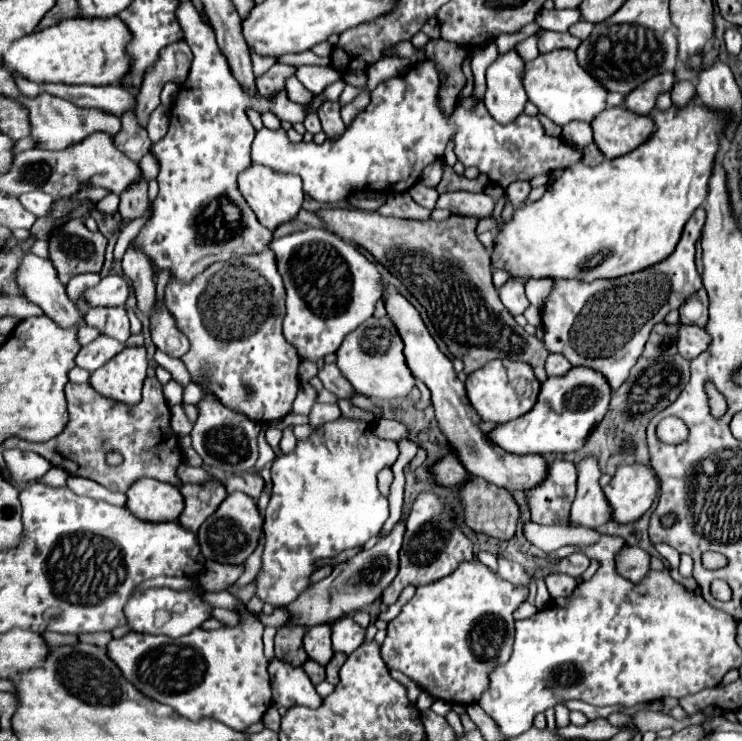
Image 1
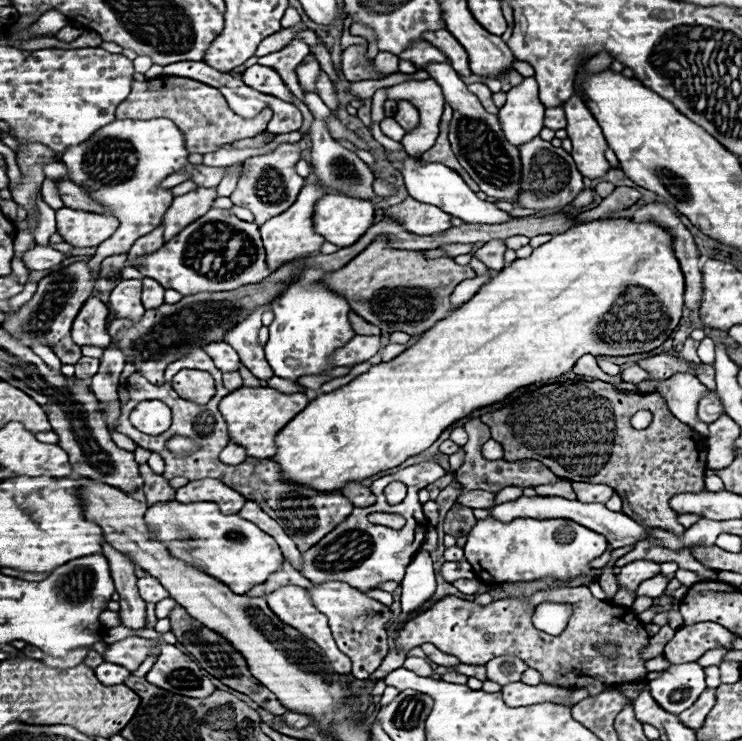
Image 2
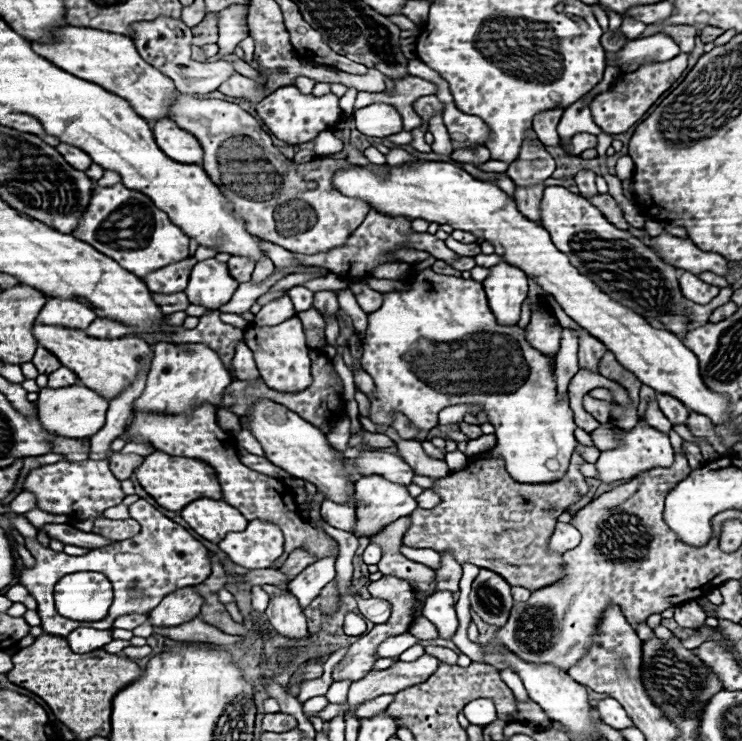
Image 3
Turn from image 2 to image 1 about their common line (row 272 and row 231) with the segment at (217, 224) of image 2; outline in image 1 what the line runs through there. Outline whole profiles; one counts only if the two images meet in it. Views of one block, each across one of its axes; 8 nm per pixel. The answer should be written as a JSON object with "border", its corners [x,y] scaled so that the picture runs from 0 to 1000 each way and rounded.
{"border":[[[259,3],[240,5],[237,27],[248,43],[248,54],[259,65],[261,81],[259,81],[253,105],[245,113],[245,132],[240,124],[240,132],[229,146],[229,173],[224,184],[208,192],[202,200],[202,208],[216,221],[216,232],[210,240],[216,259],[205,275],[208,289],[199,297],[199,302],[191,308],[191,313],[181,321],[181,329],[189,329],[189,335],[199,340],[202,351],[216,364],[226,362],[232,372],[243,372],[243,378],[259,378],[259,372],[264,372],[264,367],[275,364],[280,356],[291,351],[307,351],[315,343],[350,340],[367,324],[367,313],[361,313],[361,308],[356,308],[345,297],[345,289],[340,286],[340,281],[332,275],[329,265],[323,265],[323,256],[318,254],[318,238],[329,227],[334,227],[334,221],[340,221],[337,192],[341,192],[345,182],[344,174],[332,157],[332,146],[340,146],[345,151],[377,151],[377,159],[396,167],[410,162],[410,143],[394,138],[385,121],[372,124],[367,135],[358,135],[348,124],[342,127],[332,124],[329,116],[310,97],[310,89],[291,59],[291,49],[283,32],[272,30]]]}

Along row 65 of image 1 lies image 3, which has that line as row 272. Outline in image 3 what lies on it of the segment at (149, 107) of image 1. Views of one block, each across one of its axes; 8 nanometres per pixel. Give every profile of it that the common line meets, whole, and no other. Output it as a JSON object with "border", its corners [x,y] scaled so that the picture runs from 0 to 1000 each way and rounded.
{"border":[[[264,348],[243,351],[243,356],[229,356],[226,362],[216,362],[210,367],[205,367],[202,372],[194,372],[191,378],[197,381],[202,394],[213,394],[213,397],[248,394],[261,356],[264,356]]]}

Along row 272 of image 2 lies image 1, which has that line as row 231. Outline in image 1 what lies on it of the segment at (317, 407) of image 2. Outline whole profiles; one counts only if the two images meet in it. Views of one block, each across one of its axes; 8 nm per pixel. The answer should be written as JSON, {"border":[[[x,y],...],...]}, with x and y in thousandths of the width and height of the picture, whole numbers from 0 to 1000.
{"border":[[[930,135],[925,146],[906,143],[898,151],[881,146],[876,157],[884,162],[879,189],[854,205],[814,216],[806,224],[774,221],[755,235],[728,270],[693,283],[690,294],[679,300],[666,318],[663,359],[682,364],[690,375],[701,375],[704,381],[717,375],[801,381],[806,375],[827,378],[854,370],[898,351],[908,340],[933,286],[951,273],[954,238],[970,202],[976,159],[938,143],[935,135]]]}

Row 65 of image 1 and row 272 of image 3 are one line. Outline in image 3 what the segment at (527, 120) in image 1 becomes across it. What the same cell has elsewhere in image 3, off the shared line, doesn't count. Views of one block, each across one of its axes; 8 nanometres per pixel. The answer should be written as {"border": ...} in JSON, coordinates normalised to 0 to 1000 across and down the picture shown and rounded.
{"border":[[[580,362],[555,372],[553,391],[520,394],[518,410],[496,424],[496,445],[488,459],[491,480],[488,497],[504,510],[507,534],[499,537],[499,567],[509,572],[528,572],[526,556],[536,553],[566,578],[561,594],[574,594],[580,578],[590,572],[590,556],[615,545],[650,545],[668,578],[671,599],[666,607],[650,613],[679,621],[685,640],[701,653],[744,653],[765,637],[771,610],[776,605],[774,561],[765,543],[749,543],[749,513],[739,494],[739,480],[720,472],[709,456],[706,443],[674,440],[658,416],[650,383],[639,378],[596,372]]]}

